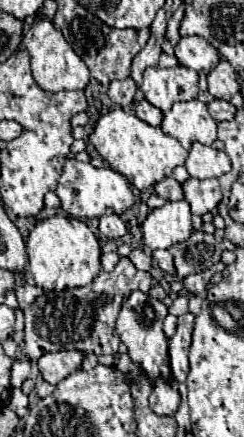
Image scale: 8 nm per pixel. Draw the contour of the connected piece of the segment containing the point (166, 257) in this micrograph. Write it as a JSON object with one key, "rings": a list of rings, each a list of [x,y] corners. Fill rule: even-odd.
{"rings":[[[157,249],[157,251],[153,251],[153,259],[157,261],[157,265],[159,265],[165,273],[169,273],[169,275],[177,275],[175,265],[173,265],[173,257],[171,257],[169,251],[161,251],[161,249]]]}

